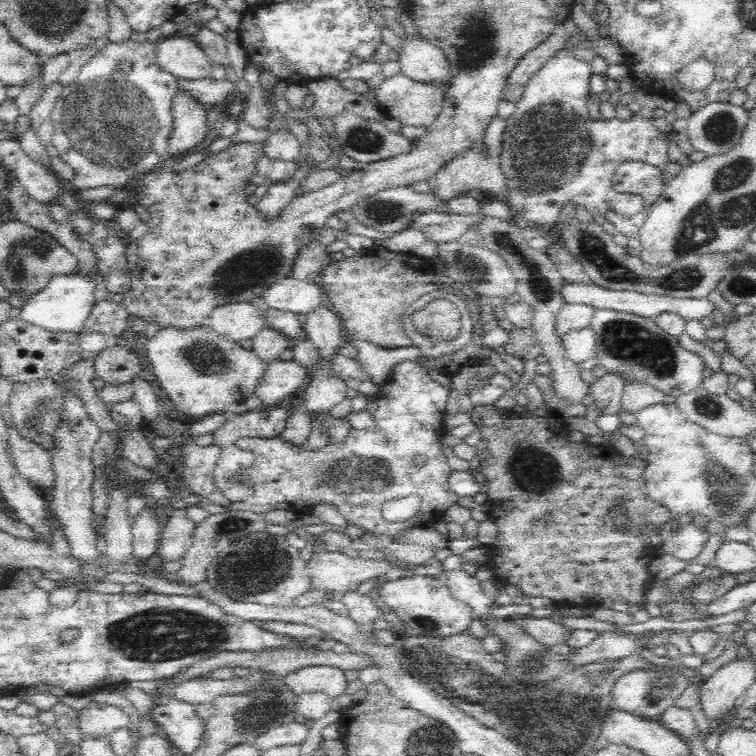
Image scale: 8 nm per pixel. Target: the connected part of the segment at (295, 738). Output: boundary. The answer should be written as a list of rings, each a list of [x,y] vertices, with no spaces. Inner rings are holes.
[[[294,719],[283,722],[278,726],[273,726],[265,730],[255,739],[260,750],[265,751],[277,746],[298,745],[307,740],[309,727],[306,723],[296,722]]]

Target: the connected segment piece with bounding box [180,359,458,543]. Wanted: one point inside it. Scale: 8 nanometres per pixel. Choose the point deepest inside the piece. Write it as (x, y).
(373, 465)

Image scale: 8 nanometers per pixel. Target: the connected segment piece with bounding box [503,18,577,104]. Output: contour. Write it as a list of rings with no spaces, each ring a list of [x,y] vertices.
[[[568,18],[549,38],[524,55],[508,78],[503,99],[516,104],[536,72],[548,62],[548,58],[552,58],[552,54],[556,54],[556,50],[567,45],[567,36],[570,33],[576,33],[576,30],[576,24]]]

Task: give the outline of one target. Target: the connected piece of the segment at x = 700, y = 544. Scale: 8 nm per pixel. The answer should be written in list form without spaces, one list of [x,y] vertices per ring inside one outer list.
[[[693,523],[682,526],[677,536],[664,540],[664,554],[688,563],[702,551],[707,542],[707,533]]]

